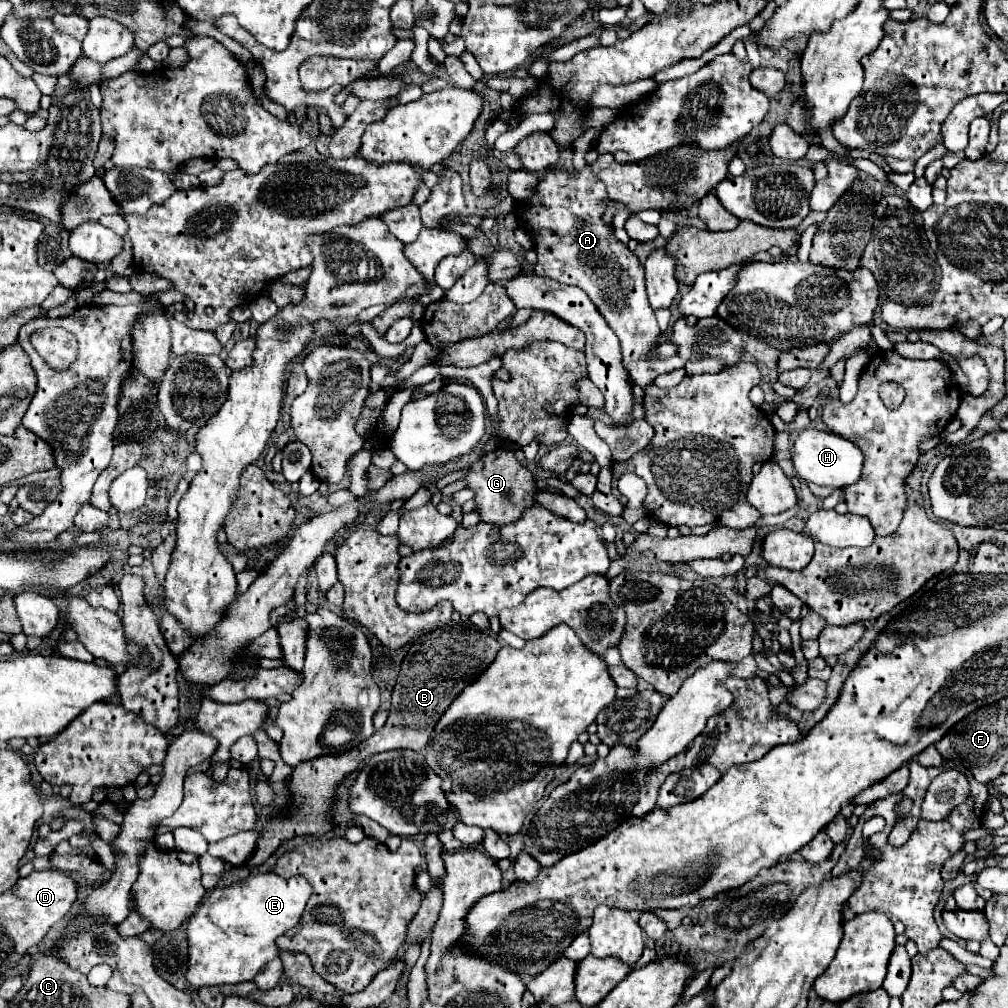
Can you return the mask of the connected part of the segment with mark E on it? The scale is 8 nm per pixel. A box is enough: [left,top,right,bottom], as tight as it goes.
[187,873,311,987]

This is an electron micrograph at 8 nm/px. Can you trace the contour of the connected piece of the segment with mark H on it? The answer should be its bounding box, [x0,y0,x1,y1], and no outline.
[793,427,863,489]

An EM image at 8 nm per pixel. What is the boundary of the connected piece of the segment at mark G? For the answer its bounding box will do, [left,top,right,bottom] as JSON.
[465,449,539,525]

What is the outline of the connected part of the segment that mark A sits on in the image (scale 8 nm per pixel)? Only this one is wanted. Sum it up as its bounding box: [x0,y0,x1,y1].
[515,165,679,389]

